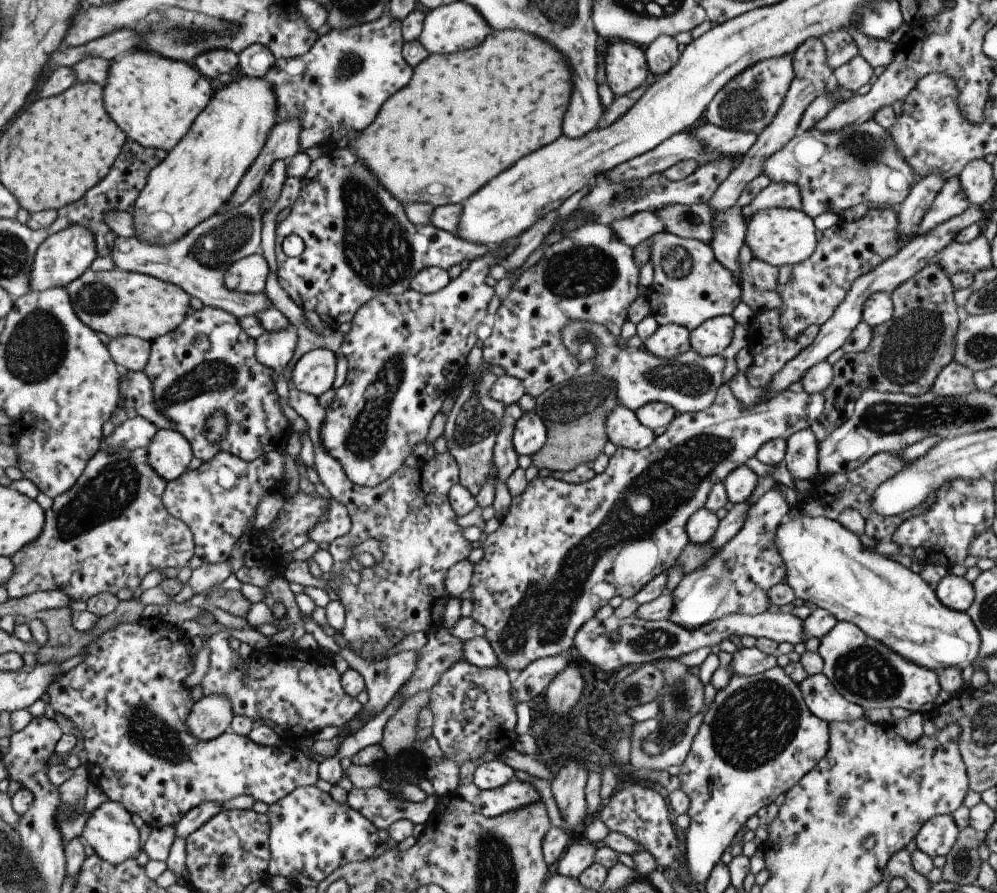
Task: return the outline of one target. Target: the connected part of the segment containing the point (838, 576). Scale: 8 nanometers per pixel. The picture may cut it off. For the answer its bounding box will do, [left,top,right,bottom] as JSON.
[773,515,981,672]

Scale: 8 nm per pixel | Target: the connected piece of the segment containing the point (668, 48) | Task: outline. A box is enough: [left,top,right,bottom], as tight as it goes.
[644,36,679,77]

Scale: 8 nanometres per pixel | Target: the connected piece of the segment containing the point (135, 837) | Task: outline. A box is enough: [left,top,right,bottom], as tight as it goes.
[81,800,142,865]

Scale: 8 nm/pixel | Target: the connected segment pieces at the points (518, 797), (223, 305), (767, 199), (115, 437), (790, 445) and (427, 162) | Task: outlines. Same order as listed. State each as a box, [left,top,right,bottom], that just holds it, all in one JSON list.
[[454,778,539,818],[110,188,271,320],[741,183,801,221],[101,415,157,452],[783,428,817,480],[345,32,569,205]]

